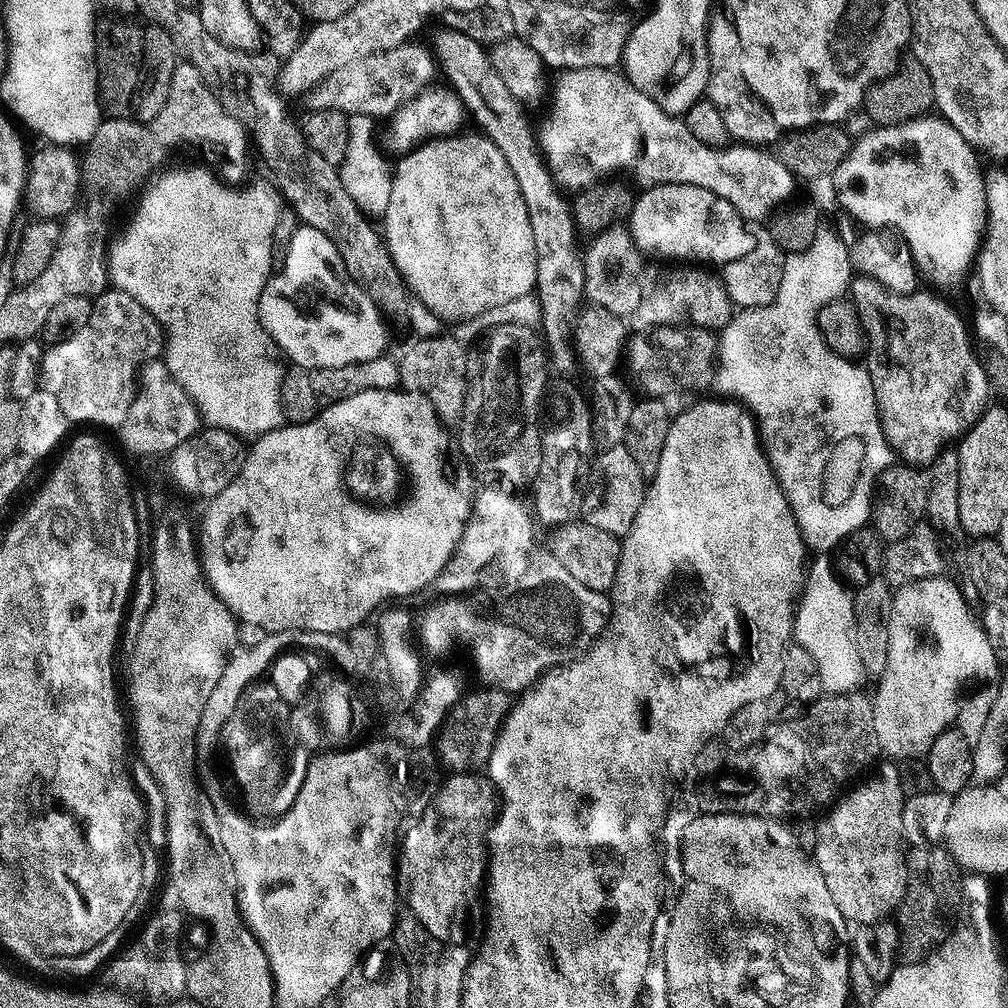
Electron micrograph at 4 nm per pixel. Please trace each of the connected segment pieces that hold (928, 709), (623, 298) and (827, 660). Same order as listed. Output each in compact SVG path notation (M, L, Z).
M943 575L925 580L916 580L912 584L903 584L900 588L895 589L892 598L892 613L890 614L890 658L886 658L886 670L884 675L879 677L876 688L876 696L872 700L872 713L874 714L874 734L879 739L879 744L883 748L888 748L890 754L896 756L913 756L924 752L924 748L930 748L932 743L942 735L943 732L949 731L955 725L956 715L962 703L962 697L965 695L967 684L971 686L979 685L981 682L992 682L997 679L996 671L998 665L994 658L994 650L990 650L990 642L984 633L984 625L978 619L977 613L970 610L970 605L962 598L962 594L956 589L955 583L951 579L944 580Z
M624 226L607 228L602 234L591 237L588 253L583 253L584 261L584 295L589 305L610 310L610 314L621 318L631 317L634 310L638 310L638 298L642 296L640 274L642 271L642 254L636 249L636 238L631 231Z
M820 554L815 559L807 569L804 587L794 609L793 633L816 656L828 693L846 696L855 693L859 689L856 687L866 680L864 667L858 658L858 646L854 642L853 593L836 575L833 561L827 555Z

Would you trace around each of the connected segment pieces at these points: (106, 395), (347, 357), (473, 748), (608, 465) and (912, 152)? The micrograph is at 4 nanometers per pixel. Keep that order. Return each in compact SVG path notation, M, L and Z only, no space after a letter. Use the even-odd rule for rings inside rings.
M105 290L92 300L88 324L70 338L51 345L40 362L43 391L58 398L69 422L105 424L115 429L128 416L138 369L164 351L164 330L130 294Z
M307 226L297 227L297 232L288 240L288 249L284 252L284 265L269 276L260 295L258 310L260 321L266 330L269 341L276 344L293 360L300 370L329 368L330 366L350 366L350 362L366 362L370 358L385 355L388 344L388 332L384 329L385 319L379 309L370 302L368 295L348 277L342 258L322 234Z
M477 687L477 692L461 695L456 705L444 715L440 730L434 737L434 752L439 763L444 763L449 773L472 774L487 769L488 759L496 745L500 725L508 715L514 700L511 695L497 688Z
M626 447L605 448L599 455L592 469L586 472L586 483L580 498L580 516L583 523L598 526L598 530L606 530L606 534L623 538L630 526L634 526L634 518L638 518L638 510L644 501L646 477Z
M920 114L915 119L907 120L902 126L876 126L871 129L860 141L853 143L849 147L846 158L841 162L836 171L830 177L830 183L836 187L836 196L840 199L840 204L845 213L851 216L853 221L859 222L861 225L867 226L872 230L884 230L880 228L897 228L904 235L904 240L908 243L912 250L910 259L916 265L916 271L921 277L924 276L936 288L956 288L964 280L964 275L969 275L970 269L973 267L976 253L980 251L980 242L986 227L988 219L988 207L986 206L986 190L984 182L985 173L980 173L980 164L976 161L977 155L974 150L969 147L967 142L962 138L962 134L958 134L958 130L954 130L954 126L950 126L947 120L939 114Z

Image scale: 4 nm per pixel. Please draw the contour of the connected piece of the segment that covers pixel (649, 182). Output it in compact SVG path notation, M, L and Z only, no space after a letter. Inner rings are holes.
M566 68L559 73L560 76L556 80L556 85L552 88L552 116L548 116L544 120L544 124L548 128L552 128L545 134L544 140L542 136L542 148L546 156L548 171L552 173L557 185L565 186L572 191L572 194L579 194L585 188L591 188L593 185L607 181L615 172L625 172L633 185L640 184L641 189L652 188L656 184L689 184L690 186L702 186L706 190L710 190L714 194L718 194L718 198L726 198L730 202L730 206L734 206L734 210L738 210L738 214L746 222L752 220L760 220L764 215L767 217L775 204L780 204L792 192L792 183L794 177L790 170L786 170L786 166L782 166L782 162L778 162L778 158L768 150L760 146L725 146L722 148L711 148L702 142L698 142L698 138L694 138L694 134L690 134L690 130L684 125L683 119L668 115L656 105L653 100L646 98L646 94L642 94L642 90L638 90L629 82L623 71L616 68ZM564 128L568 128L568 152L564 152Z

